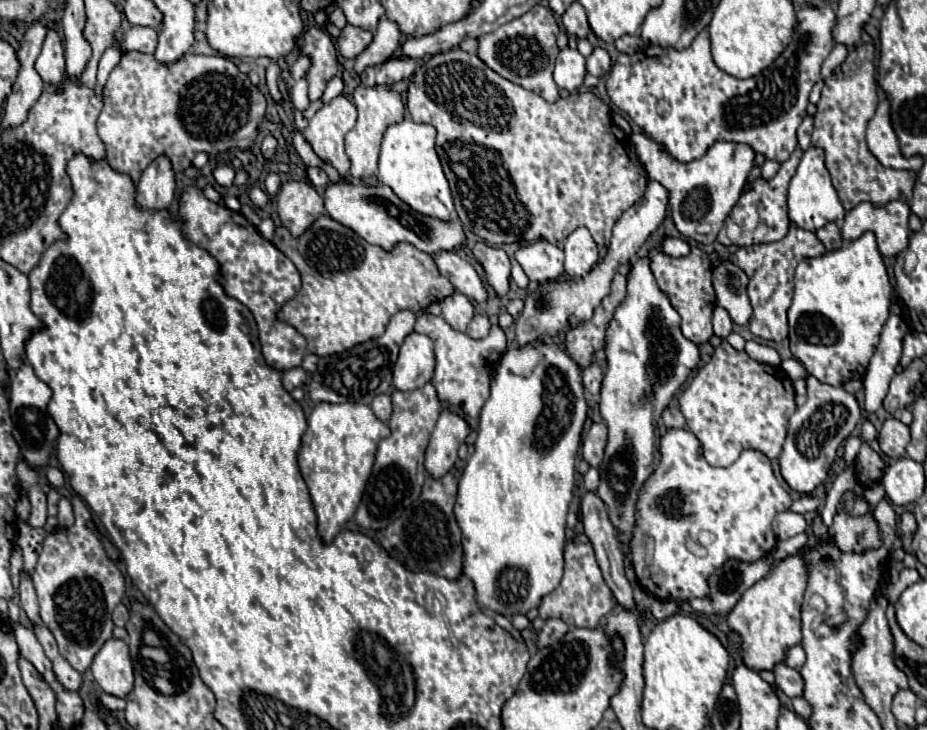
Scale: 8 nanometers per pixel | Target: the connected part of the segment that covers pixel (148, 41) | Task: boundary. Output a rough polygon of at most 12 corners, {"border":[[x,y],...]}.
{"border":[[132,26],[124,32],[122,46],[154,54],[158,32]]}

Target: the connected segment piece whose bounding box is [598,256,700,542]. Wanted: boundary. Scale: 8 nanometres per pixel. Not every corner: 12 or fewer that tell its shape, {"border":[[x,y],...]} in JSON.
{"border":[[650,258],[606,328],[598,496],[628,542],[662,410],[700,362]]}

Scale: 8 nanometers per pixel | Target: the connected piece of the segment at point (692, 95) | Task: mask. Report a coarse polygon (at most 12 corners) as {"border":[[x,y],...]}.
{"border":[[832,8],[798,10],[758,76],[722,72],[686,50],[620,54],[610,100],[678,162],[720,140],[784,162]]}

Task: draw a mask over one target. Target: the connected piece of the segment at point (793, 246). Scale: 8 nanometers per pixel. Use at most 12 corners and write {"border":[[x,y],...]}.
{"border":[[796,224],[780,242],[738,248],[750,278],[748,330],[788,336],[796,264],[826,250]]}

